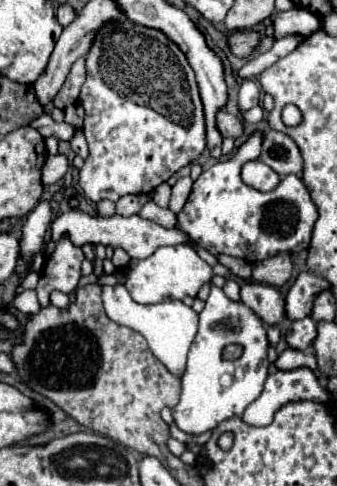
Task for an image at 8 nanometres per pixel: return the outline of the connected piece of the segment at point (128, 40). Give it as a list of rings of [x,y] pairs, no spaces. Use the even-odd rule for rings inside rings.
[[[128,18],[124,20],[112,20],[112,22],[106,22],[98,32],[96,32],[96,38],[92,42],[92,48],[90,52],[86,54],[86,82],[82,86],[82,92],[80,92],[80,104],[84,106],[86,110],[86,116],[84,116],[84,126],[82,126],[82,132],[88,140],[88,148],[90,148],[90,154],[88,158],[84,160],[84,166],[80,170],[80,188],[84,190],[84,194],[98,202],[98,200],[112,200],[116,202],[118,198],[126,196],[126,194],[150,194],[154,192],[160,184],[168,182],[180,168],[192,164],[206,148],[206,124],[204,124],[204,110],[202,110],[202,100],[200,100],[200,94],[198,94],[198,84],[196,84],[196,78],[194,78],[194,70],[192,66],[188,64],[186,60],[186,54],[162,32],[162,30],[154,30],[154,28],[146,28],[146,26],[140,26],[136,22],[130,22]]]

